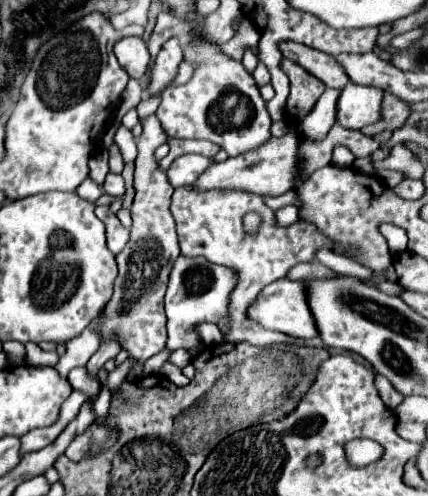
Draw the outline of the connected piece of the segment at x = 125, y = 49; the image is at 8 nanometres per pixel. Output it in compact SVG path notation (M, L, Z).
M128 36L116 42L114 54L120 62L120 66L132 76L132 78L142 78L150 60L150 54L146 50L146 42L142 36Z

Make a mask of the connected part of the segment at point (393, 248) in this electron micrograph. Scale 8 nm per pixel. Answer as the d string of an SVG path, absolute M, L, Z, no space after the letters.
M382 224L380 226L380 234L386 238L388 248L394 256L402 254L406 250L406 232L394 224Z

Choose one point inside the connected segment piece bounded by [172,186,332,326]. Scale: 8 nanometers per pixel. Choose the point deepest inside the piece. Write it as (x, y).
(210, 223)

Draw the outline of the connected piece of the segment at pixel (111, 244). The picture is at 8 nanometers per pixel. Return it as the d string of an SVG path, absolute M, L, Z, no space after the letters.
M96 206L96 216L104 222L106 226L106 242L108 242L108 250L112 250L112 254L120 254L120 250L126 246L128 242L128 230L120 224L118 216L110 212L108 206Z

